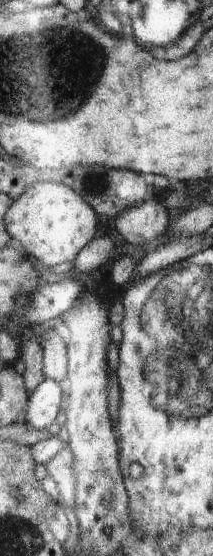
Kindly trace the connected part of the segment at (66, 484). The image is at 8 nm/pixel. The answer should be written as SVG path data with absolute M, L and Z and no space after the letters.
M65 446L45 464L47 475L55 482L59 493L59 501L64 506L74 504L76 473L72 470L73 463L72 451L69 446Z

